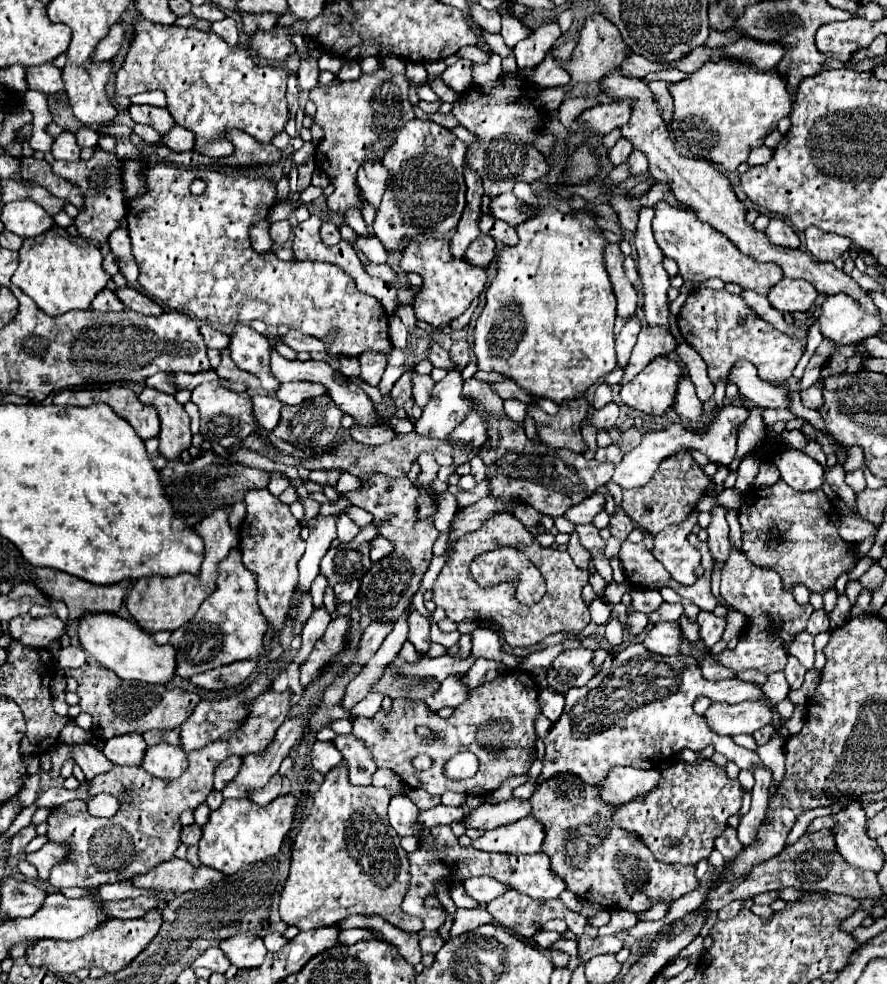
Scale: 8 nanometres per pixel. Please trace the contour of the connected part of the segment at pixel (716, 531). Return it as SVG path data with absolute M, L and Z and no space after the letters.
M713 478L709 480L707 496L713 502L713 508L711 508L711 524L707 526L707 534L709 534L707 544L709 544L709 550L713 554L713 560L719 562L719 564L723 564L725 562L725 556L729 556L729 524L725 520L727 510L717 502L719 492L715 490Z

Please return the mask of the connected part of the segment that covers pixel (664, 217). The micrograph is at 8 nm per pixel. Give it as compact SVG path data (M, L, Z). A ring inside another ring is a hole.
M665 200L655 204L653 218L653 234L667 258L673 258L679 266L679 274L685 280L709 280L721 278L723 282L735 282L745 290L753 290L757 294L767 296L769 290L783 278L781 268L777 264L759 264L753 258L739 252L739 248L725 236L721 236L715 228L701 224L697 216L689 210L667 204Z

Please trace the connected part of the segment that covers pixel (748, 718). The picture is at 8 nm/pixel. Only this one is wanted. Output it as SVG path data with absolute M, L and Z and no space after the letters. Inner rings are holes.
M745 700L739 704L711 704L703 714L711 730L725 736L753 734L767 724L773 724L775 712L769 700Z

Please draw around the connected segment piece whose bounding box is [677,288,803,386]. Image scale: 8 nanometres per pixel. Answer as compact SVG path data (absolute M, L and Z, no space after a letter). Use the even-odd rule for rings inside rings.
M699 288L689 292L679 316L677 316L679 330L683 338L701 354L709 368L709 380L729 382L729 370L735 366L737 360L749 360L757 370L759 378L769 384L783 384L793 368L797 366L803 346L797 340L775 330L769 322L759 318L743 300L743 296L729 294L727 290L711 290Z

